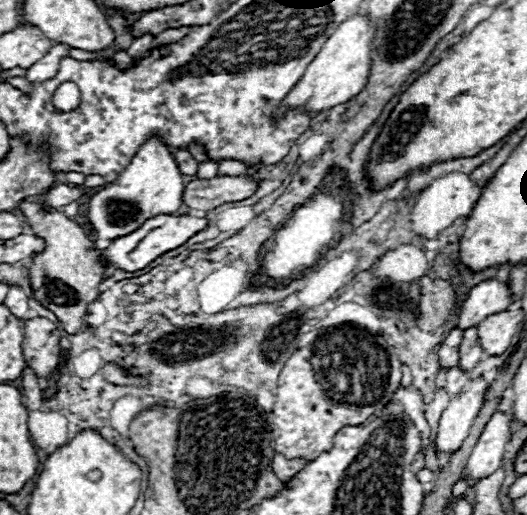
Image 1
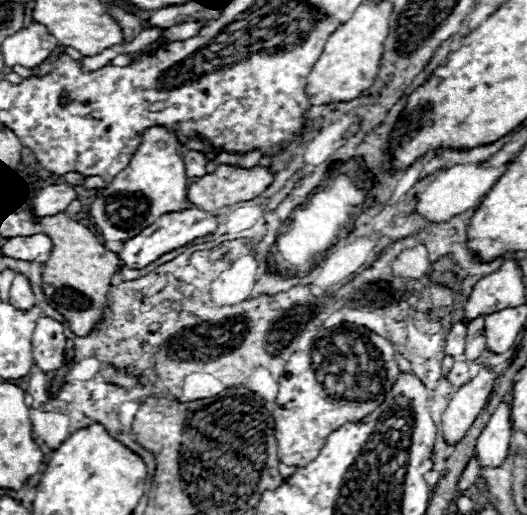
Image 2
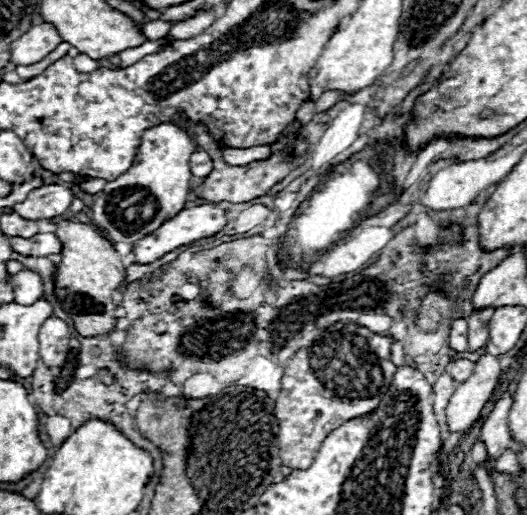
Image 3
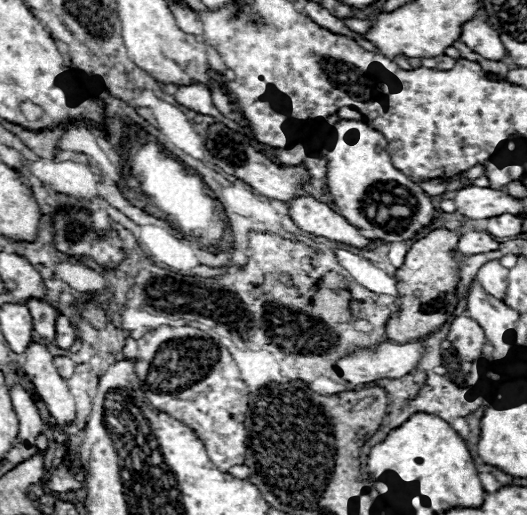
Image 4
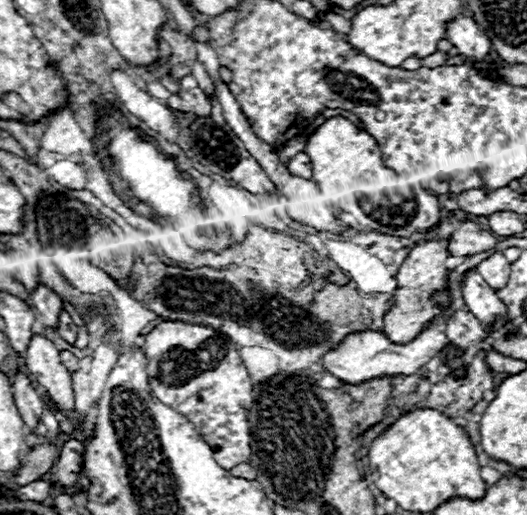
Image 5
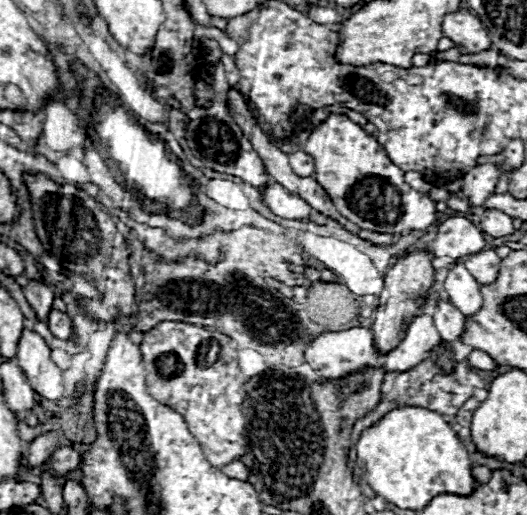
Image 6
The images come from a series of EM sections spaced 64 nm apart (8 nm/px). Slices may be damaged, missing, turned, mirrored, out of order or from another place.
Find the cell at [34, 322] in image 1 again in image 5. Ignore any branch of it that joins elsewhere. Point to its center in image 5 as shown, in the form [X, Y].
[462, 328]

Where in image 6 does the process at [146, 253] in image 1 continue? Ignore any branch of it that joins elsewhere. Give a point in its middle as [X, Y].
[284, 204]

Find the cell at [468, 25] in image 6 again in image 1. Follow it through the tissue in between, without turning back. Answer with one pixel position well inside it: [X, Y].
[24, 48]

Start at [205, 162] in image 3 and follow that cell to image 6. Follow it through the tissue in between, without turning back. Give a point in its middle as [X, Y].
[301, 163]

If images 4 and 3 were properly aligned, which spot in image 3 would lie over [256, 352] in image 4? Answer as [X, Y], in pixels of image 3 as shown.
[270, 352]

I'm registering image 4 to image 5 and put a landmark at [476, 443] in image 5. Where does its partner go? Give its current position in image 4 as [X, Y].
[470, 444]

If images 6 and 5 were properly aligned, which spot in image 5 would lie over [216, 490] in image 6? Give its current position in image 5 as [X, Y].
[222, 489]

